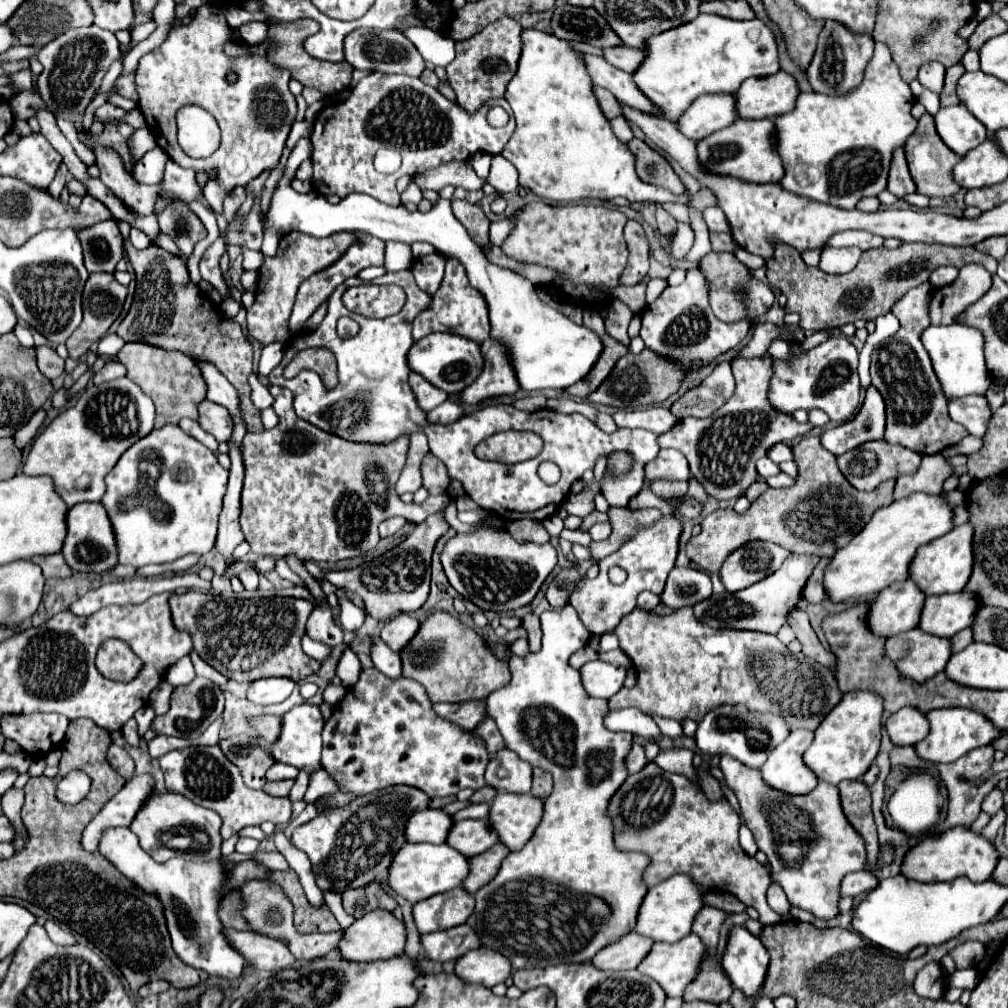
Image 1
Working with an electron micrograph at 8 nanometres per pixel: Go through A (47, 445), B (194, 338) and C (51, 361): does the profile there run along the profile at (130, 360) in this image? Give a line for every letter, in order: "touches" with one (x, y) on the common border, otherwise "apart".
A: touches (146, 395)
B: touches (162, 347)
C: apart

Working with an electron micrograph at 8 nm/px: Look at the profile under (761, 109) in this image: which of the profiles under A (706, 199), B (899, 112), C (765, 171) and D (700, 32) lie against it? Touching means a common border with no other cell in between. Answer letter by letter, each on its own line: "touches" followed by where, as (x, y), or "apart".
A: apart
B: touches (791, 109)
C: touches (754, 119)
D: touches (756, 77)

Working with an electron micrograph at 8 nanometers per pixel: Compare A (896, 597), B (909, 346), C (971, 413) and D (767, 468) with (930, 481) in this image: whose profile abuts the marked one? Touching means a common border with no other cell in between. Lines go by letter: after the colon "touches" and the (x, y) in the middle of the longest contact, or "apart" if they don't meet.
A: apart
B: touches (931, 453)
C: apart
D: apart

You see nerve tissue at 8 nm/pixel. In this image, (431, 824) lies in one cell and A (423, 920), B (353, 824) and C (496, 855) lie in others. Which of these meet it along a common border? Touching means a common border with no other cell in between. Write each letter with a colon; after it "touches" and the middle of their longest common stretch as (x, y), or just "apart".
A: apart
B: touches (408, 819)
C: apart

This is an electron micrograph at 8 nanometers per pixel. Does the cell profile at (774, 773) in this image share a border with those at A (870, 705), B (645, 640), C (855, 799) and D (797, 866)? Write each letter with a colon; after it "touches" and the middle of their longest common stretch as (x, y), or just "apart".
A: touches (804, 762)
B: touches (802, 728)
C: apart
D: touches (781, 791)

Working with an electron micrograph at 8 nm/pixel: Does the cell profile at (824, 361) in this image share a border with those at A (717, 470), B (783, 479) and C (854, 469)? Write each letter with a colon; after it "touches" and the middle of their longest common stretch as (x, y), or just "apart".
A: touches (767, 393)
B: apart
C: apart

